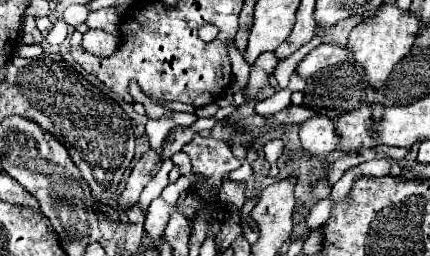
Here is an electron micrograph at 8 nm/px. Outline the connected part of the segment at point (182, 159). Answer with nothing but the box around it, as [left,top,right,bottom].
[171,151,192,175]

